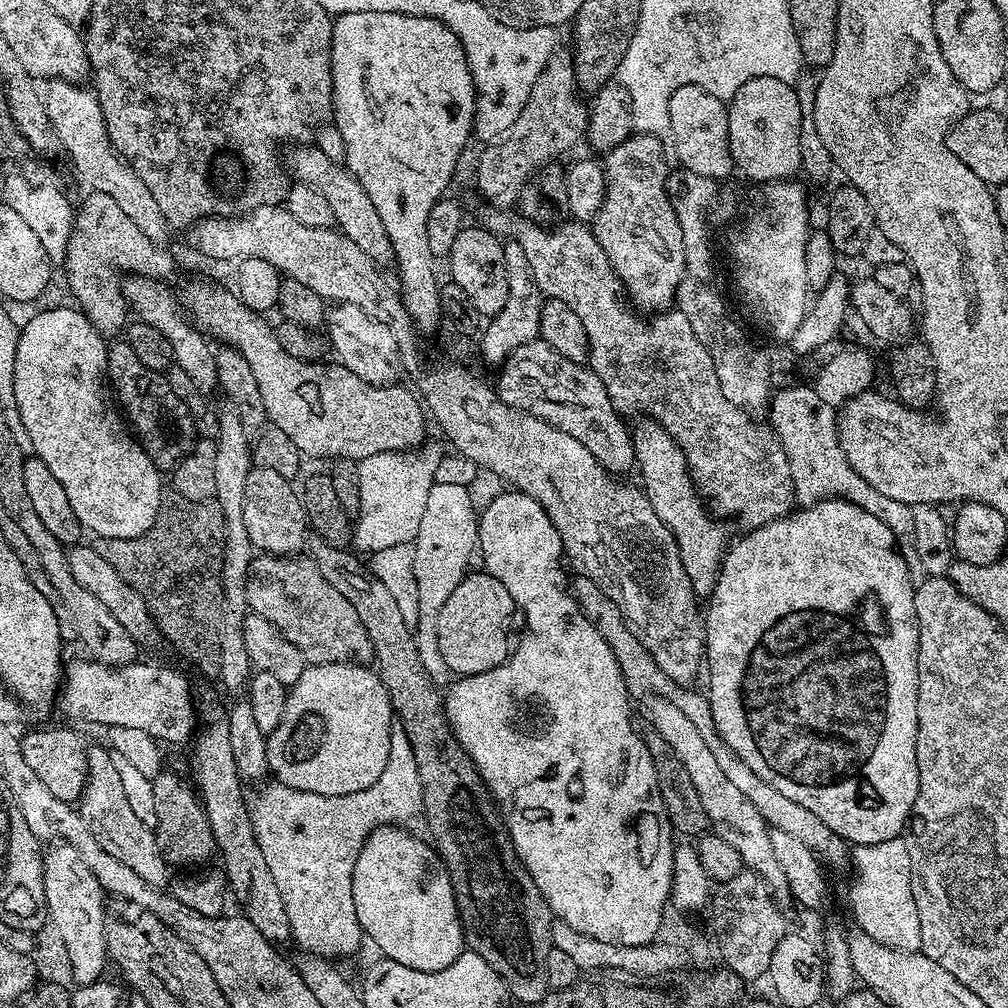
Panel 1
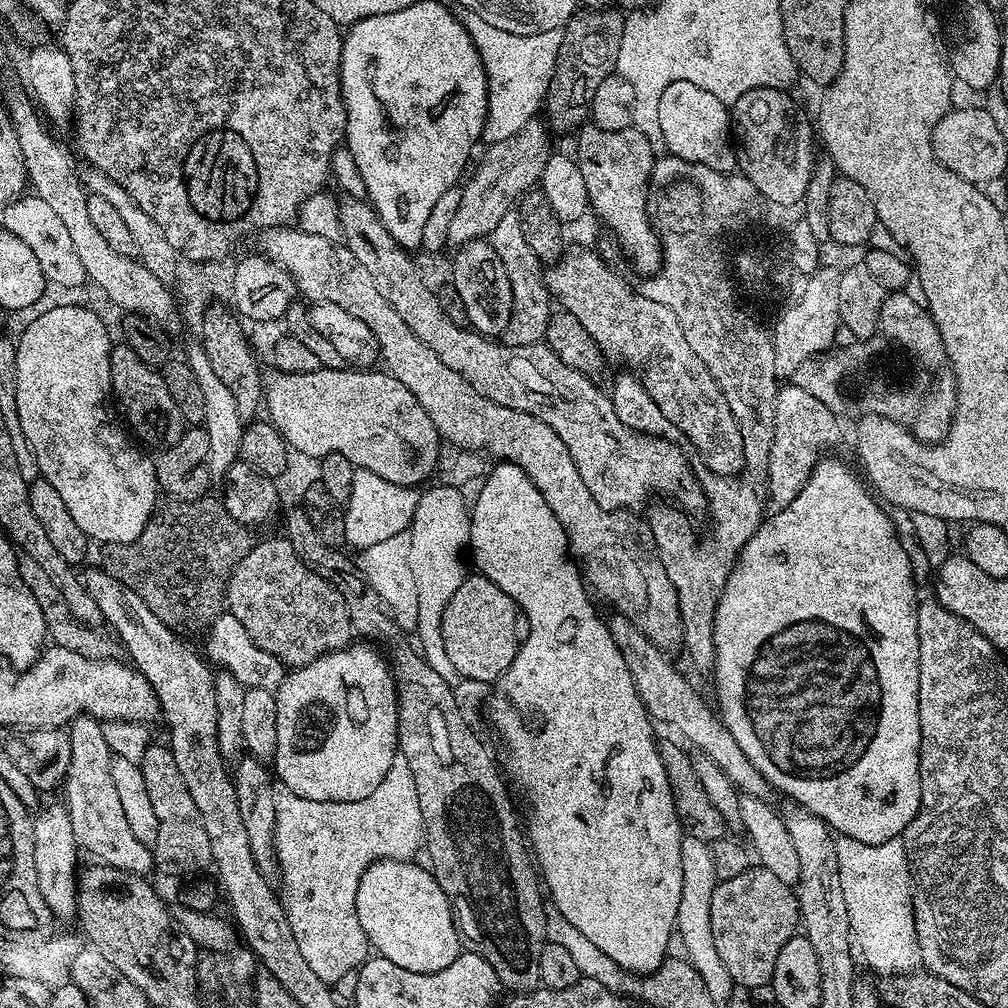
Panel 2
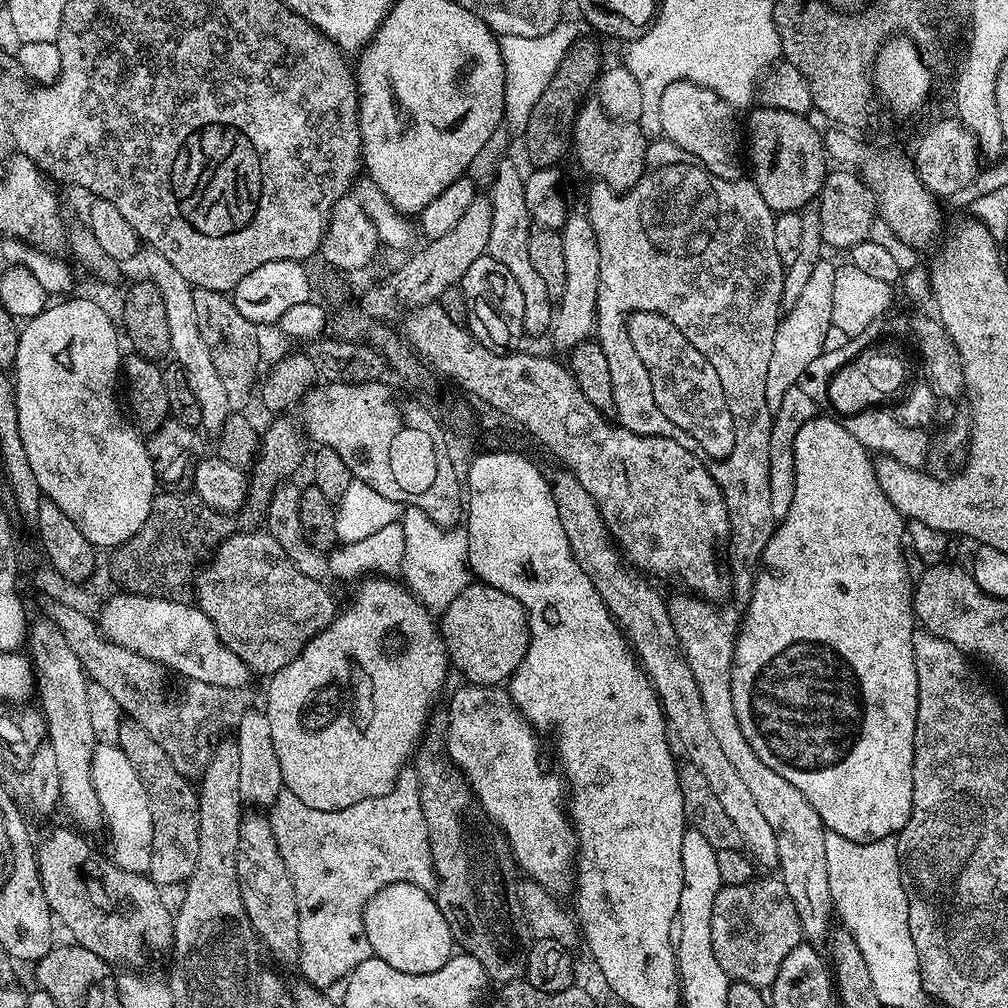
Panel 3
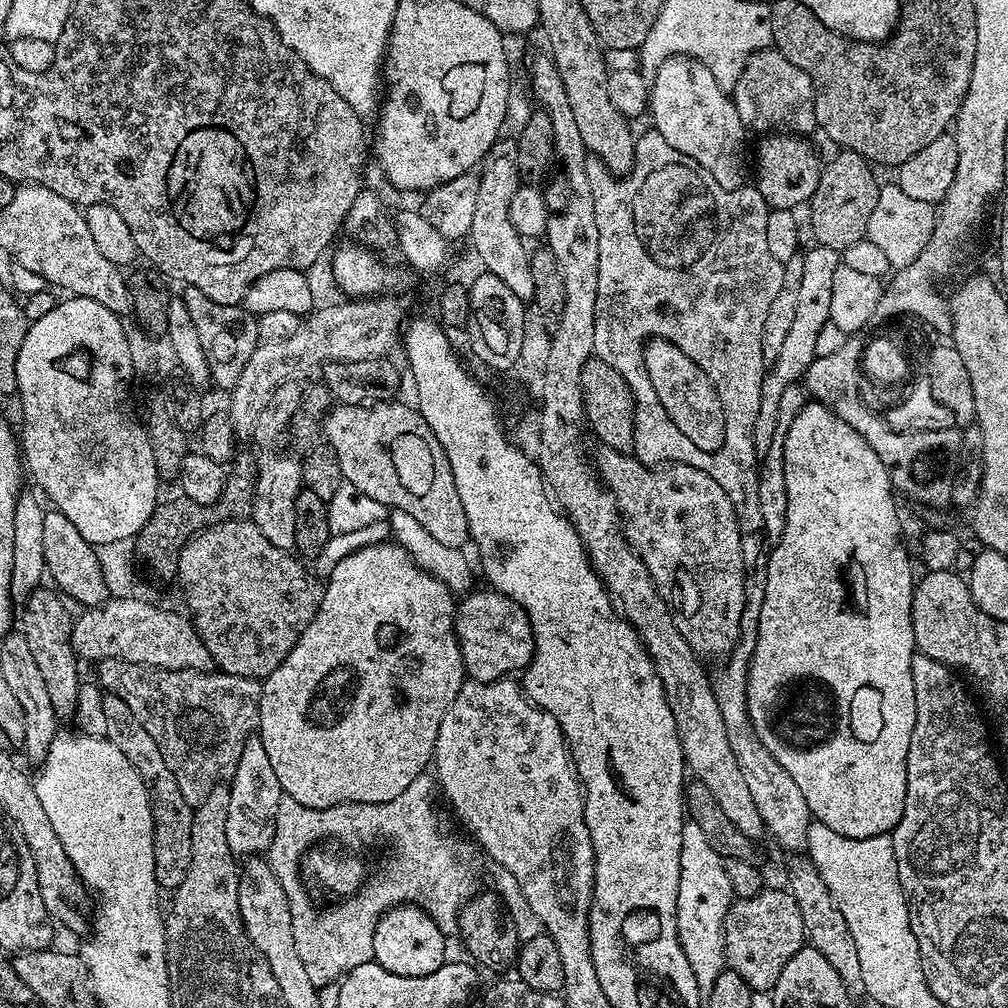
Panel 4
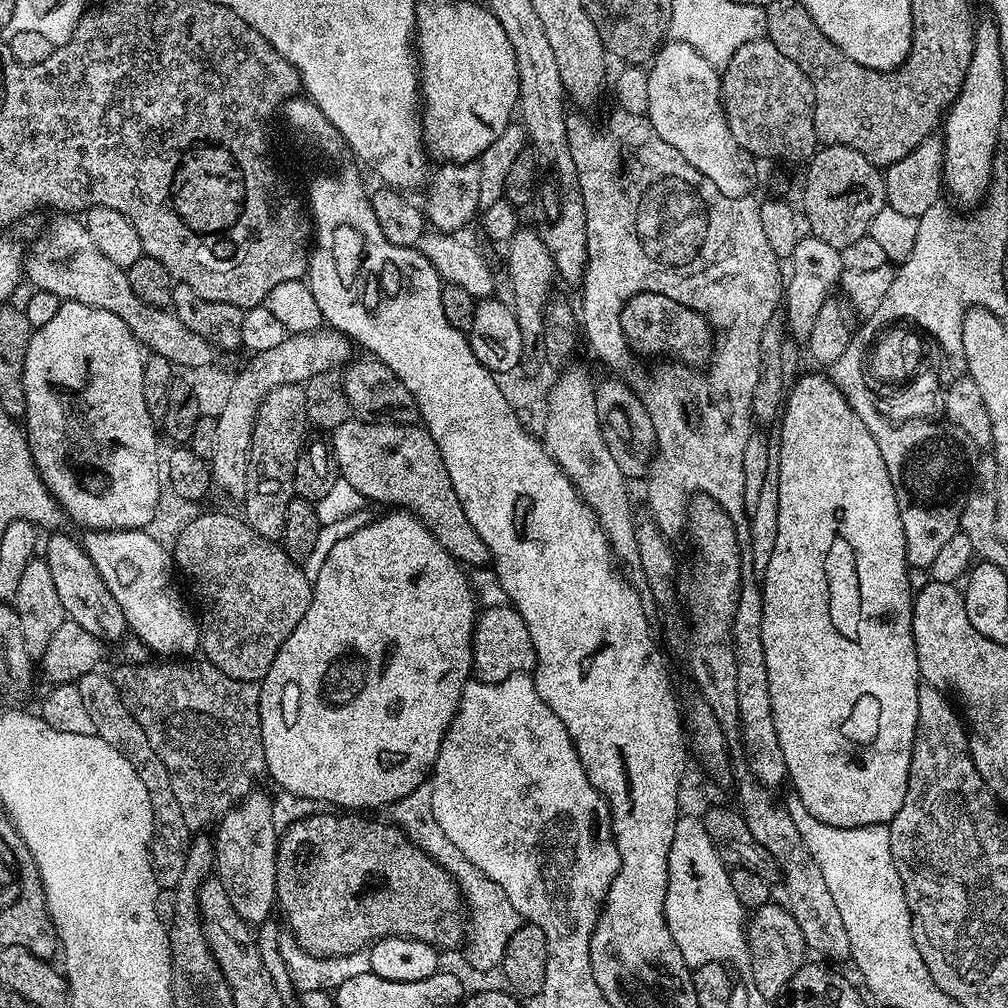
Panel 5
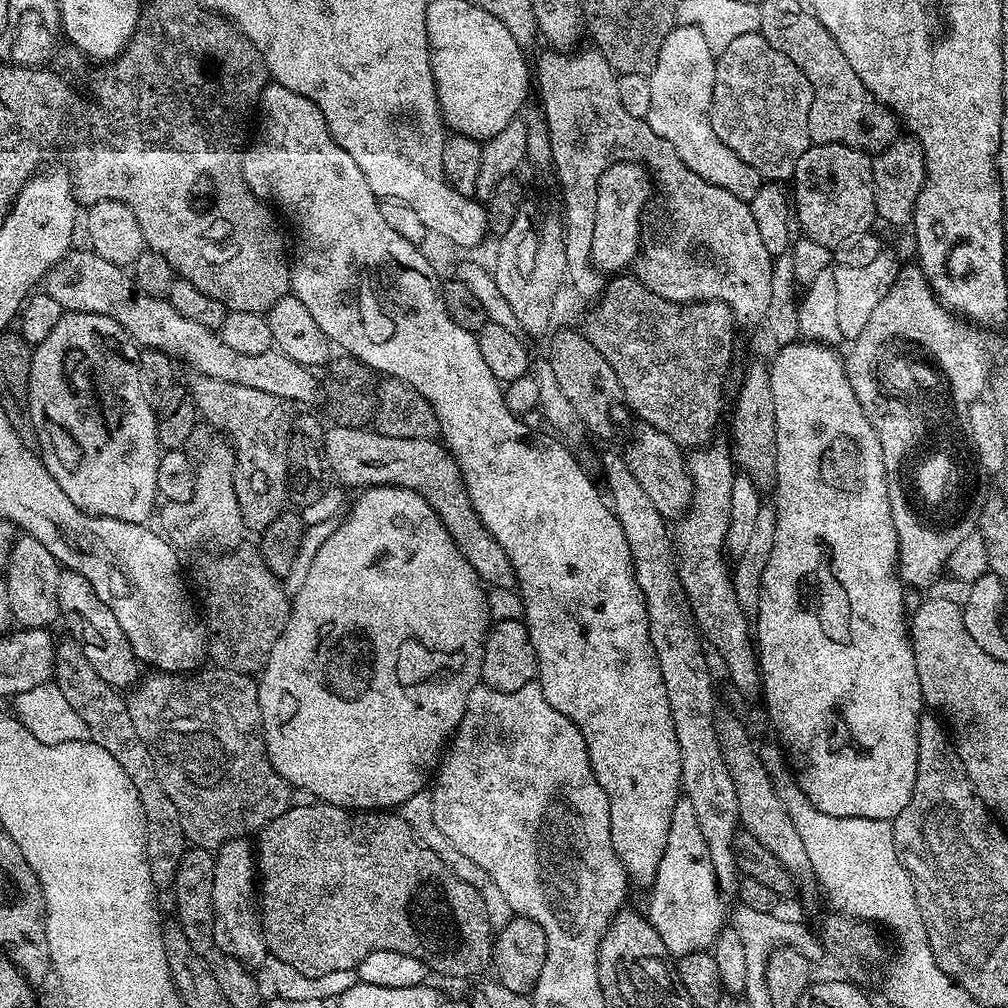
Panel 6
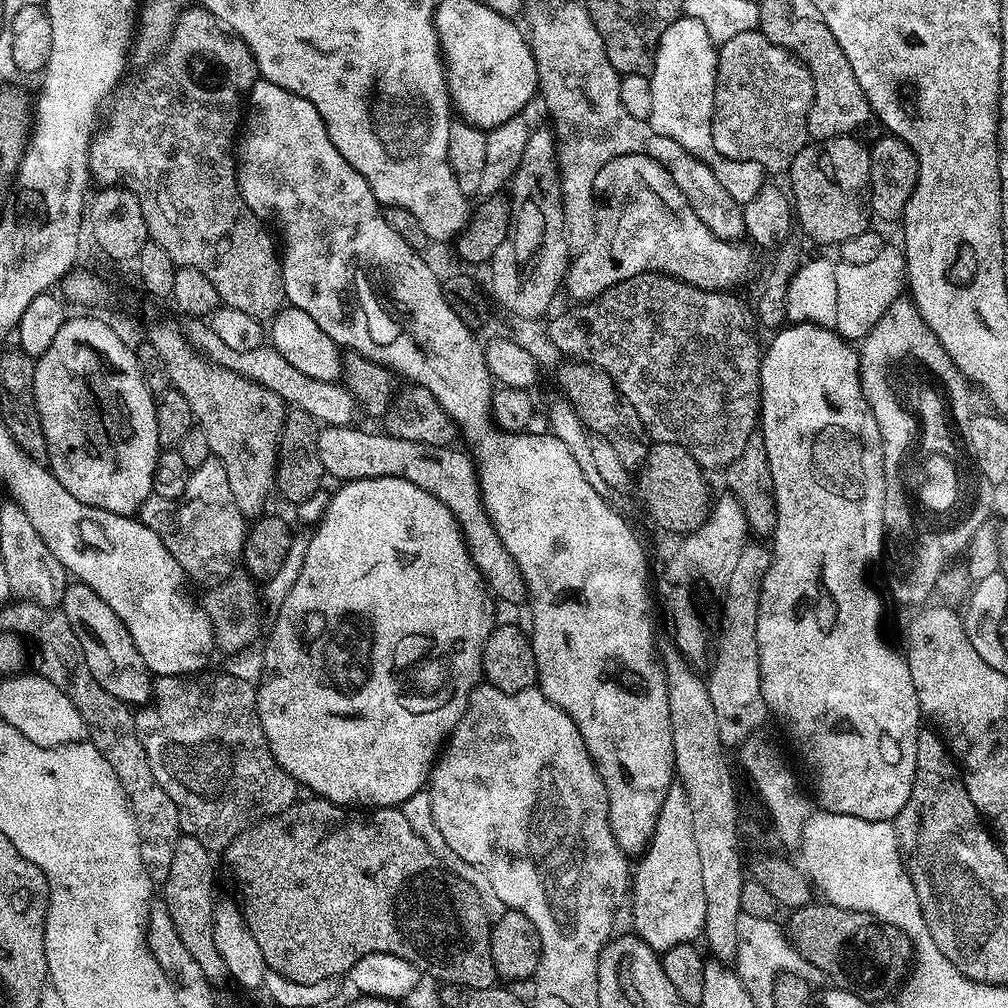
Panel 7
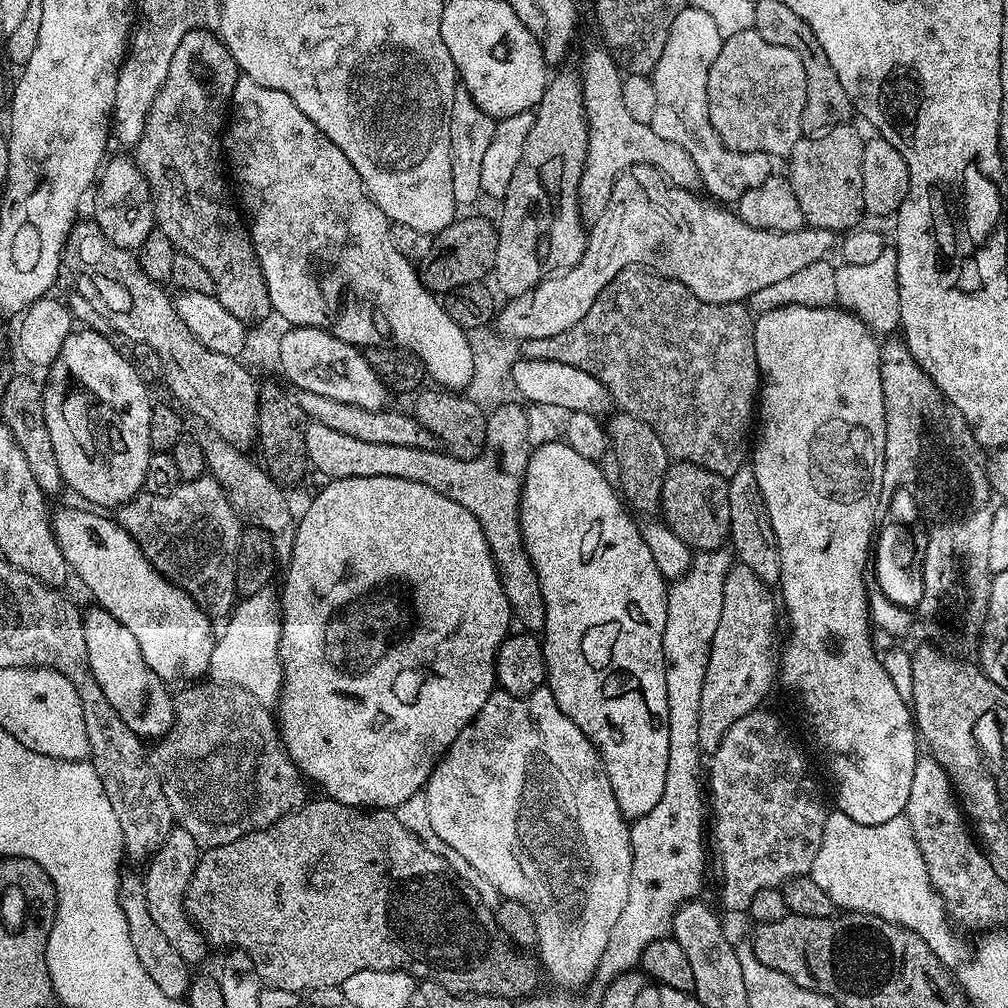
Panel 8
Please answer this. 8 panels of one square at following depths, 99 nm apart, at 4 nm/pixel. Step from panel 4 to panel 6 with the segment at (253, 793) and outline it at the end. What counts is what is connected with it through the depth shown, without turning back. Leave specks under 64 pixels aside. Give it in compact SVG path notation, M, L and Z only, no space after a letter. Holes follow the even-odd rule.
M227 840L215 853L212 905L216 913L212 927L212 942L245 968L257 970L256 968L262 967L270 960L270 953L268 943L264 941L264 928L260 924L258 911L258 861L253 845L248 840Z

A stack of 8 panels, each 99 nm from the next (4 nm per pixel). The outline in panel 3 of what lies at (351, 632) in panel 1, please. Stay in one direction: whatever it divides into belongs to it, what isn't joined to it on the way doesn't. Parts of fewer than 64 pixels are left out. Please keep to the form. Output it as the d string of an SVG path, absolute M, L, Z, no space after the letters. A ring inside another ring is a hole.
M238 530L220 543L219 549L211 553L211 560L212 564L205 563L195 573L195 603L204 616L214 622L214 630L220 641L234 654L238 654L242 662L246 662L249 673L256 675L257 672L263 678L271 678L275 672L294 662L296 655L336 619L338 605L335 598L324 589L325 585L314 578L306 578L306 574L302 574L302 570L290 562L282 546L278 546L267 530Z

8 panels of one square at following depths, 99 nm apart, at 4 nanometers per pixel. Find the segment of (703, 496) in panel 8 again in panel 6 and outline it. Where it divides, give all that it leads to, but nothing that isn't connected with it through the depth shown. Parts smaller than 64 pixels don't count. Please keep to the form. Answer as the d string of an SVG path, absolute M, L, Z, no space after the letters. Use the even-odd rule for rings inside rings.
M640 422L632 432L632 441L622 448L626 466L630 466L630 474L638 478L638 486L646 490L650 502L654 502L658 514L672 522L687 513L692 504L692 479L688 473L685 449L674 442L662 430L654 430L654 426Z

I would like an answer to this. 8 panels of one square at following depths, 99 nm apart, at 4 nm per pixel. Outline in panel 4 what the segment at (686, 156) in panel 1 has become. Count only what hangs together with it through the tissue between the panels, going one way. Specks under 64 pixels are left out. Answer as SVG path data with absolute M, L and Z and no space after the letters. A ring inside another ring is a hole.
M674 56L660 67L650 84L650 117L654 123L654 131L662 134L674 150L682 150L694 162L698 162L710 174L714 174L714 182L723 188L743 188L750 176L750 144L744 141L746 129L742 118L738 118L738 110L734 106L731 95L722 87L697 60L682 56Z

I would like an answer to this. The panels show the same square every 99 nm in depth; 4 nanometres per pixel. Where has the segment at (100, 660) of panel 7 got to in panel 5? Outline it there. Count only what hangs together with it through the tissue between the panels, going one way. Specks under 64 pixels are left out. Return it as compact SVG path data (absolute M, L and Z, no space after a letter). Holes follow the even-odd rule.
M52 536L45 548L43 545L42 558L46 566L50 566L50 575L58 599L62 601L65 617L78 622L82 630L94 634L102 642L123 641L129 627L122 606L118 606L118 602L114 602L114 594L106 590L106 582L102 582L102 574L98 574L94 562L90 562L88 551L83 543L77 537L75 540L72 536Z

